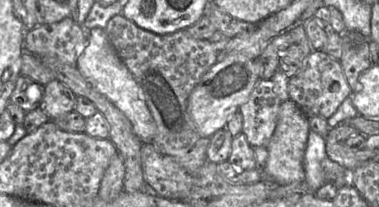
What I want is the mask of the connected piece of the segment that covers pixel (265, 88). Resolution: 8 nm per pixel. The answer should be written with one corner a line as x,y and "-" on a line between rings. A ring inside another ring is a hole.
259,80
239,113
243,118
242,134
254,147
267,148
278,123
281,100
271,80

